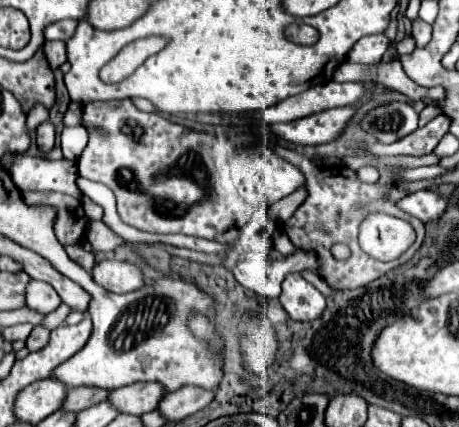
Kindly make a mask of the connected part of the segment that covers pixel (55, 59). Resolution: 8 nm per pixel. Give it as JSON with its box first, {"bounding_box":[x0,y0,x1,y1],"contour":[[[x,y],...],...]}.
{"bounding_box":[43,41,67,69],"contour":[[[45,41],[43,53],[45,53],[45,59],[49,61],[51,69],[57,69],[59,65],[63,65],[67,61],[67,49],[65,49],[63,41]]]}

